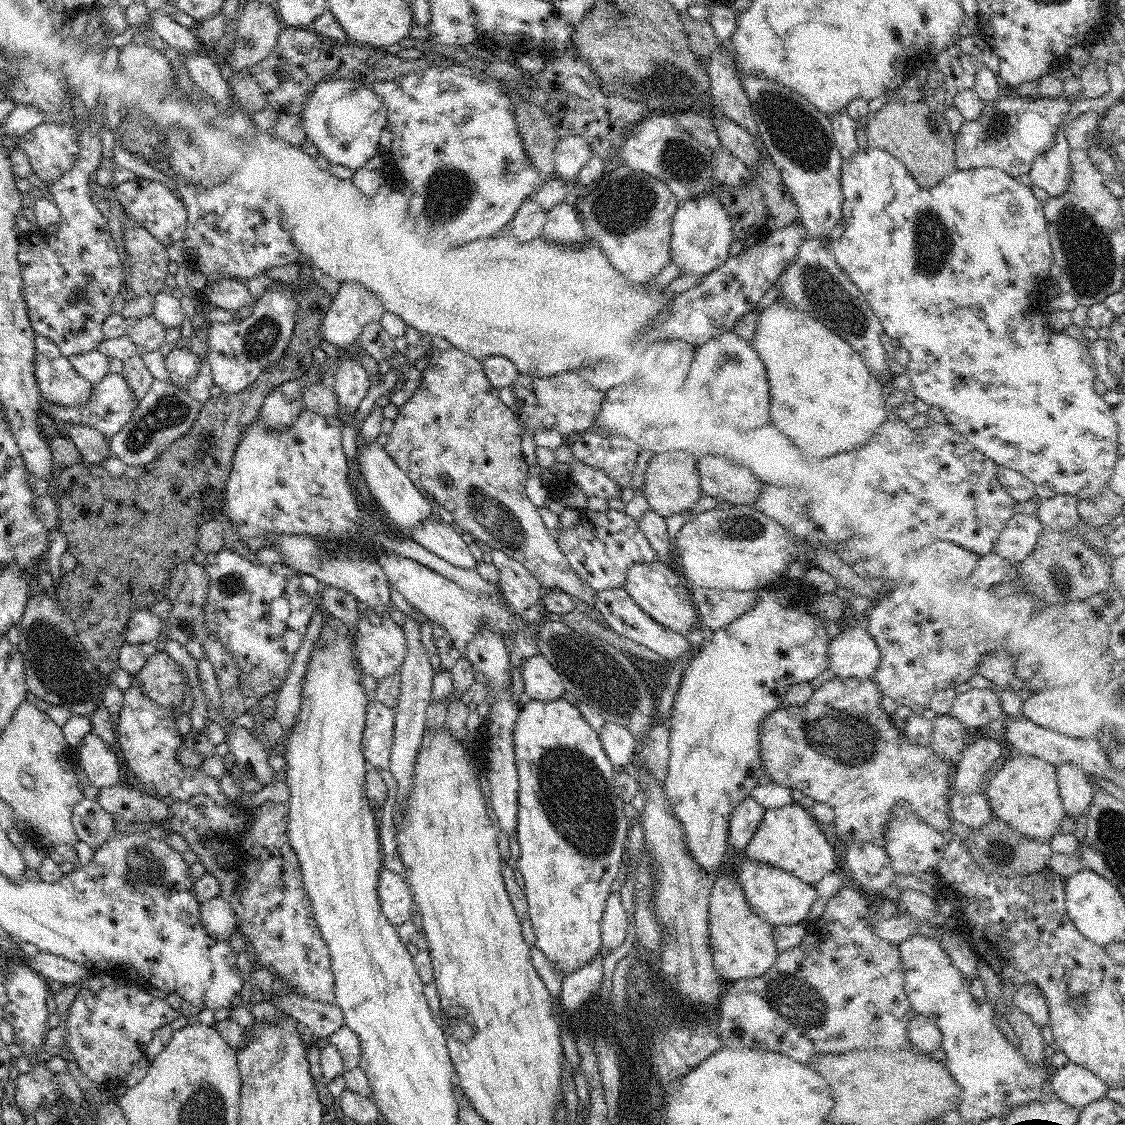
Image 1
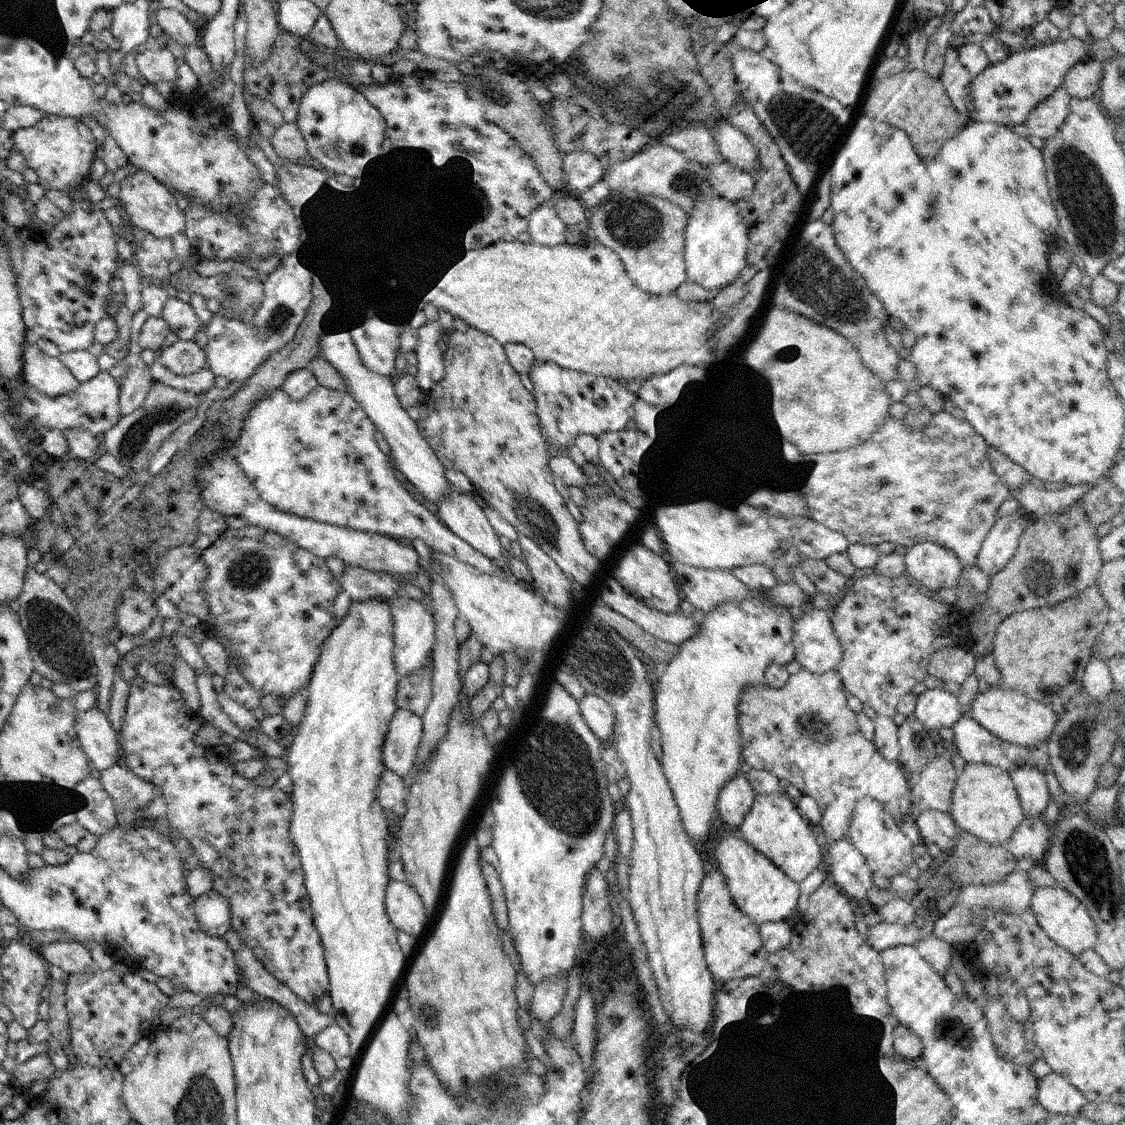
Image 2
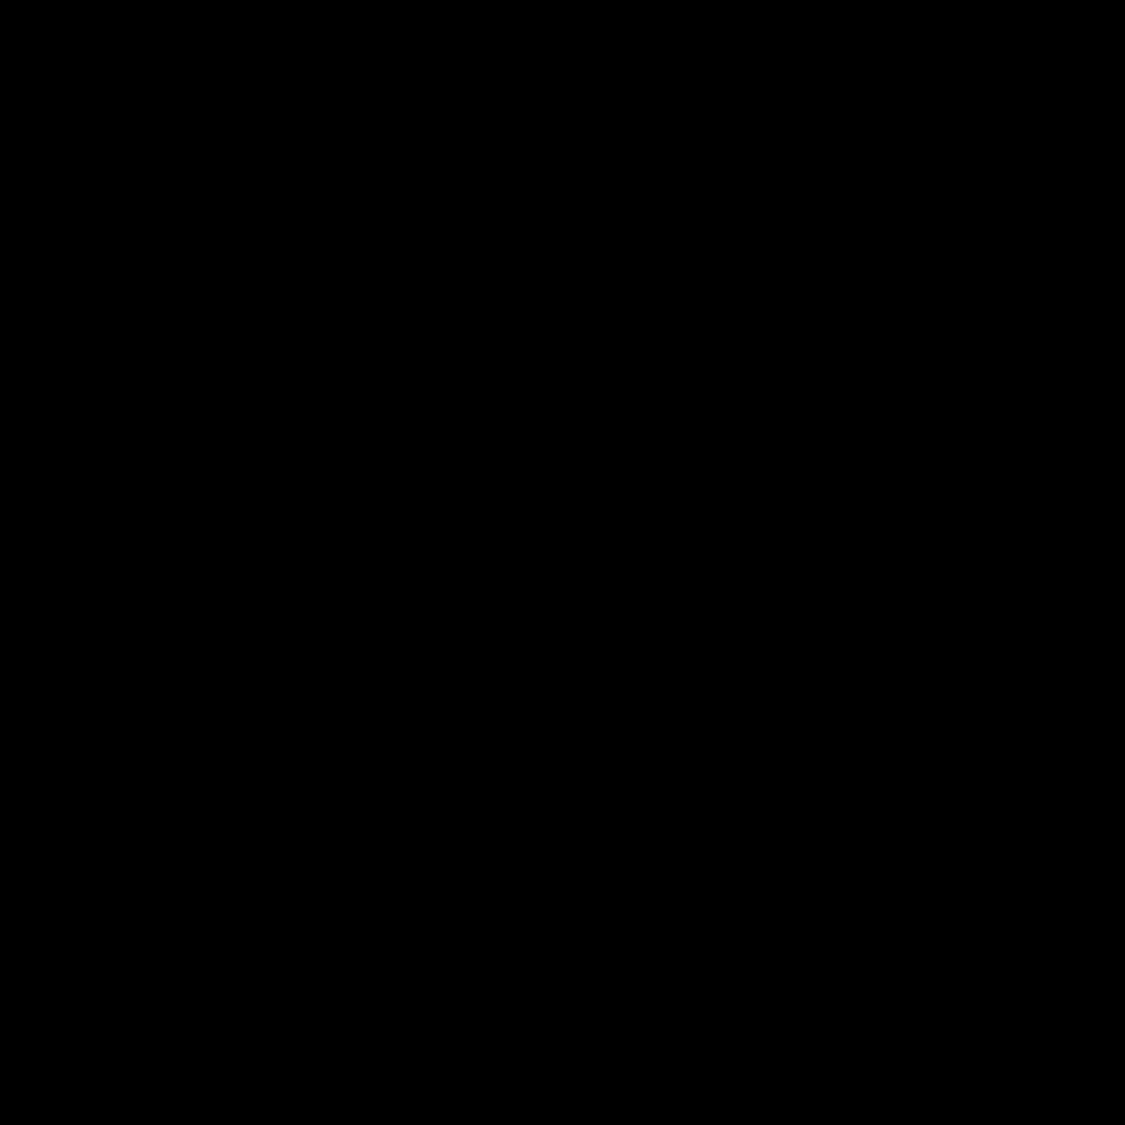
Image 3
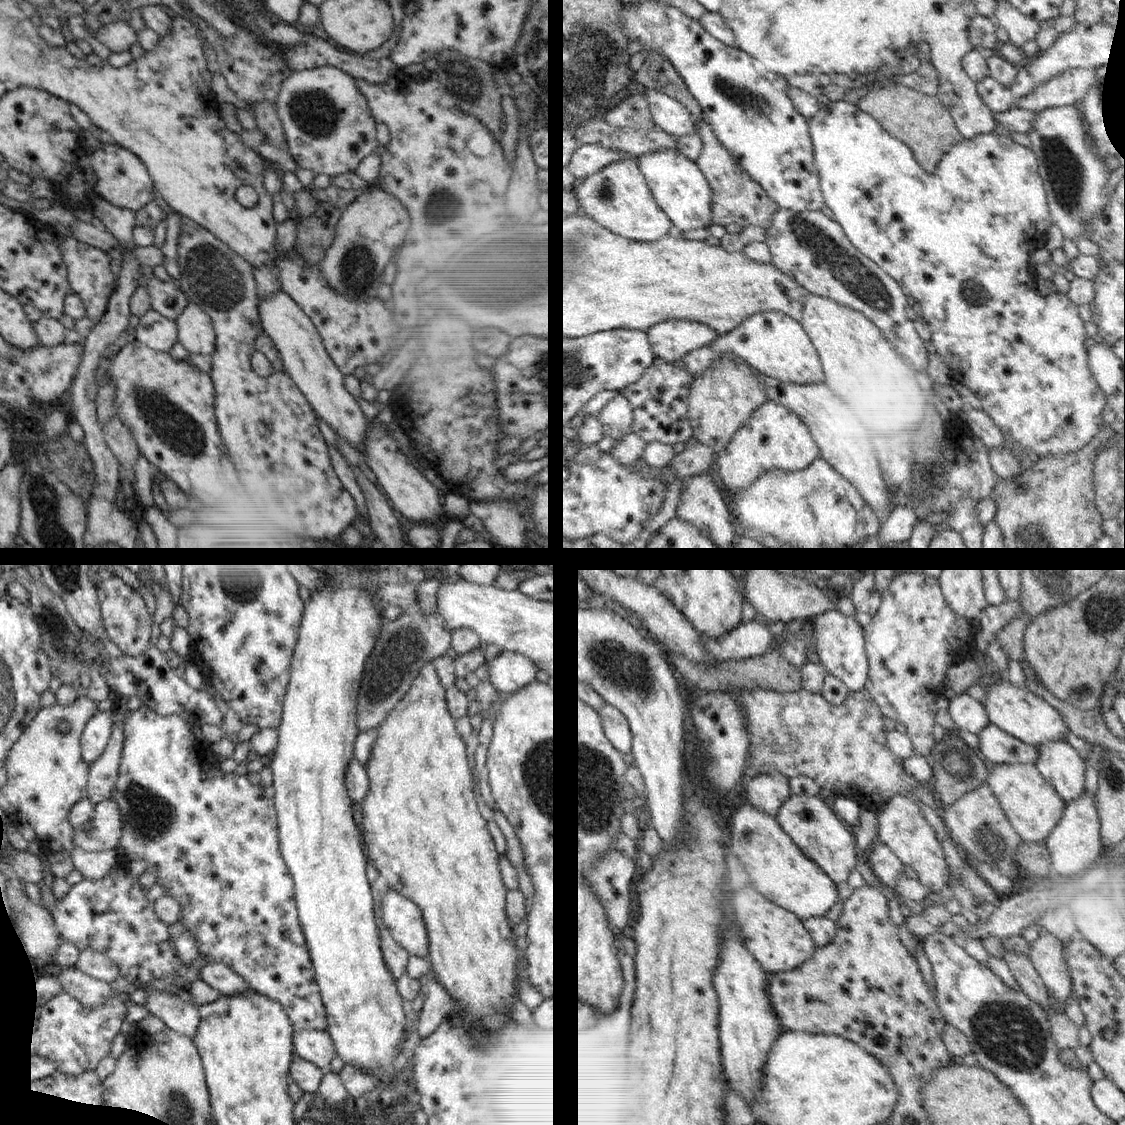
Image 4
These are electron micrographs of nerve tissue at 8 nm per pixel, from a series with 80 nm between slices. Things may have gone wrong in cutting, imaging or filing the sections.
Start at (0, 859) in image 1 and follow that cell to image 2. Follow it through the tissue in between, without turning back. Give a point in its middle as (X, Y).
(10, 852)

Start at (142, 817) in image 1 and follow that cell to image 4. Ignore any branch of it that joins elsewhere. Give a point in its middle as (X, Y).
(104, 833)

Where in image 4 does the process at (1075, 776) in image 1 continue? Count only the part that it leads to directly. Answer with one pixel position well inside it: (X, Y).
(1059, 764)

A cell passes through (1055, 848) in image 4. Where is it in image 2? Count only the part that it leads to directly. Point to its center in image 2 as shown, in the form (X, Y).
(1034, 836)

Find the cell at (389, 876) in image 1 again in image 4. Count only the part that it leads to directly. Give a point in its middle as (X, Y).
(404, 920)

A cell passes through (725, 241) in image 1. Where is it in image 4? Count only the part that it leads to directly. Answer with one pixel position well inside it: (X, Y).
(679, 187)

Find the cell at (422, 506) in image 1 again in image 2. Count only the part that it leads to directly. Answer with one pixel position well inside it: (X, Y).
(415, 460)

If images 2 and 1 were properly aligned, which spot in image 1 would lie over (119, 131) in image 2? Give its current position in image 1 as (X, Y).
(114, 135)

